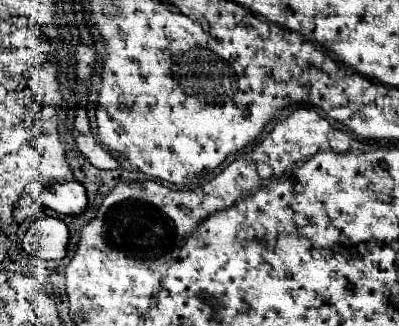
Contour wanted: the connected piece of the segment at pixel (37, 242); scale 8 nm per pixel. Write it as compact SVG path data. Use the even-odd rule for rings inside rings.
M39 217L27 229L21 245L39 259L63 259L69 243L69 229L57 217Z

